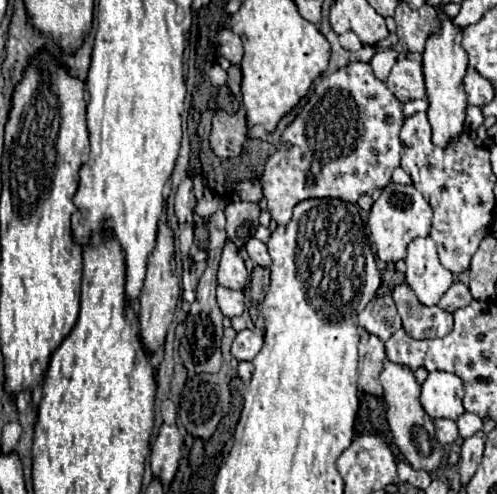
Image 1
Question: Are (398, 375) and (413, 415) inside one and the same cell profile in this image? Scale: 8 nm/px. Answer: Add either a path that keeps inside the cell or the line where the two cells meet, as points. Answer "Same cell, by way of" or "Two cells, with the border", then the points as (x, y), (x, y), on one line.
Same cell, by way of (407, 416)

